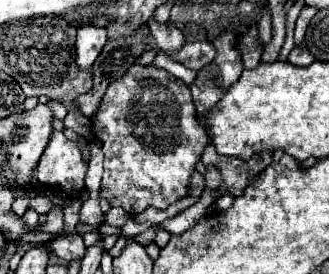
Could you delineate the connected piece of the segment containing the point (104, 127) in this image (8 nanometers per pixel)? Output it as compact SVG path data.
M134 64L130 72L108 86L104 98L100 100L100 106L90 120L94 136L100 140L104 152L104 176L100 196L106 198L110 206L122 206L128 214L136 216L150 206L166 210L170 204L186 196L192 170L196 168L208 142L208 132L198 122L190 88L182 80L162 68Z

